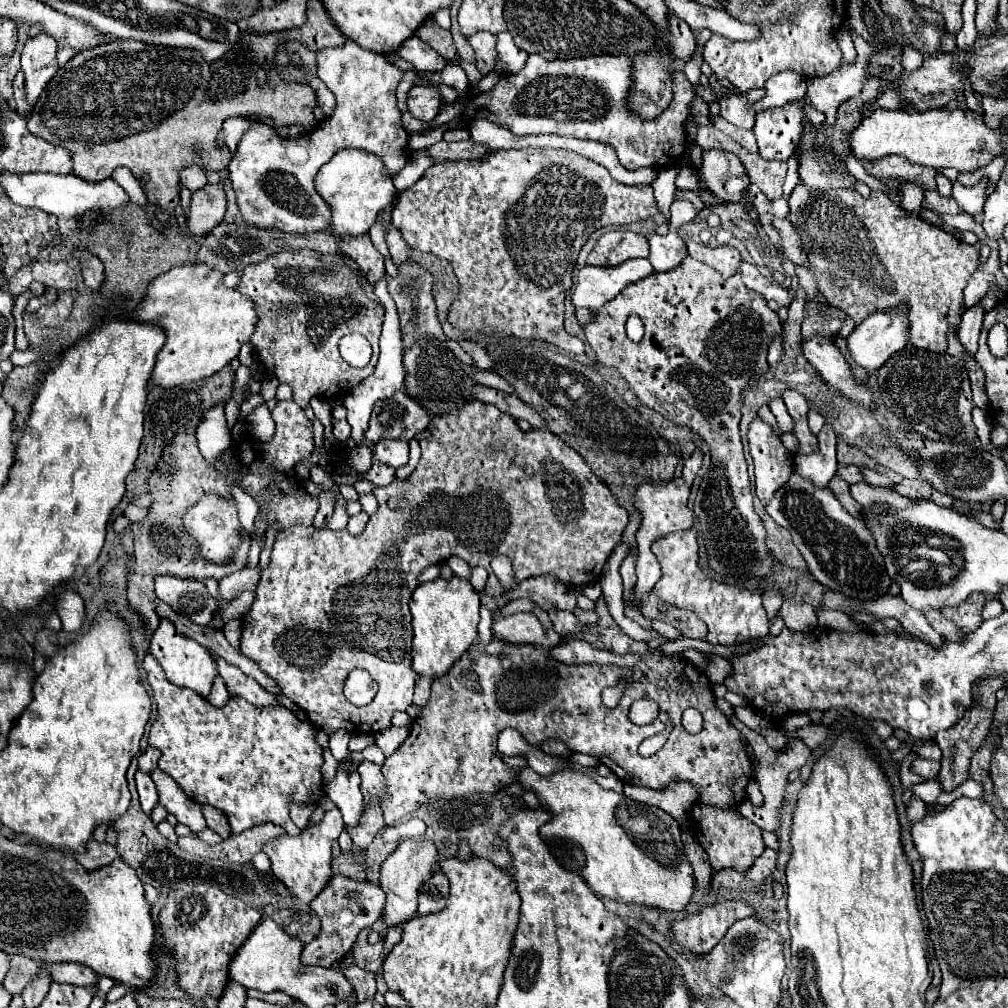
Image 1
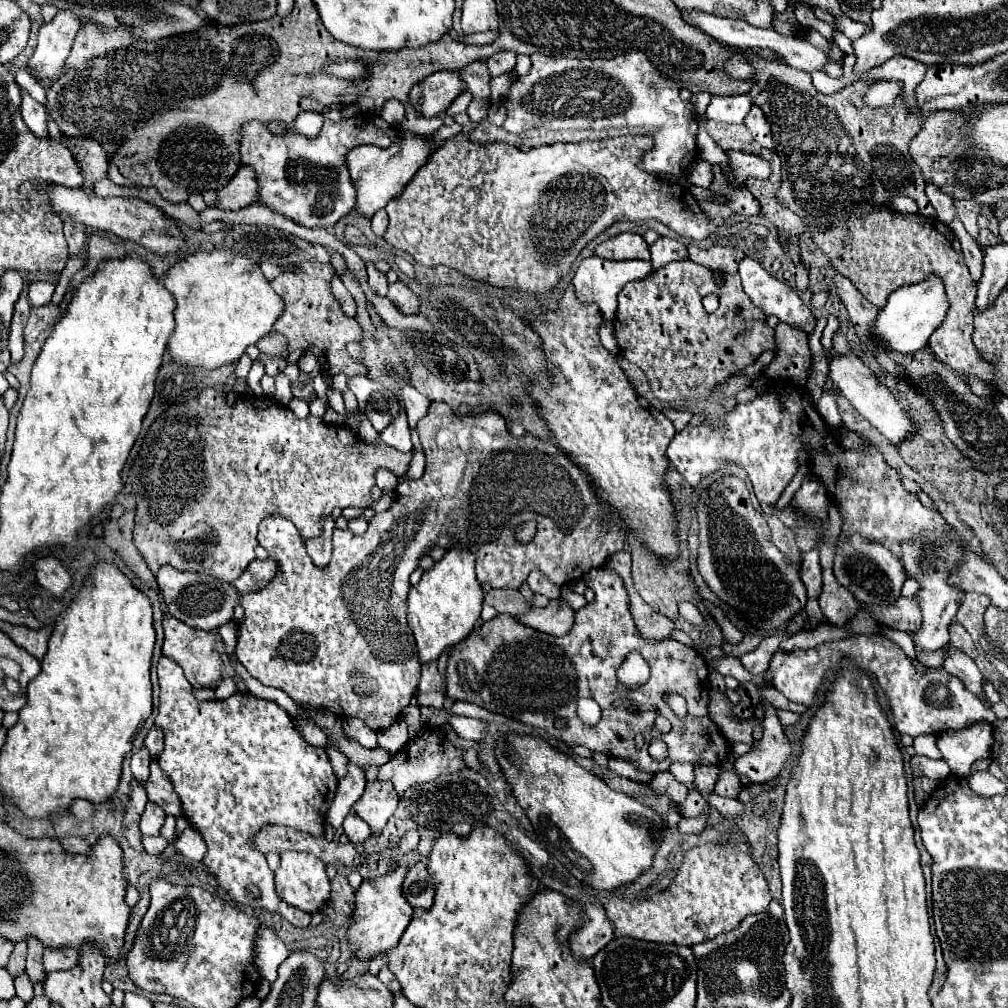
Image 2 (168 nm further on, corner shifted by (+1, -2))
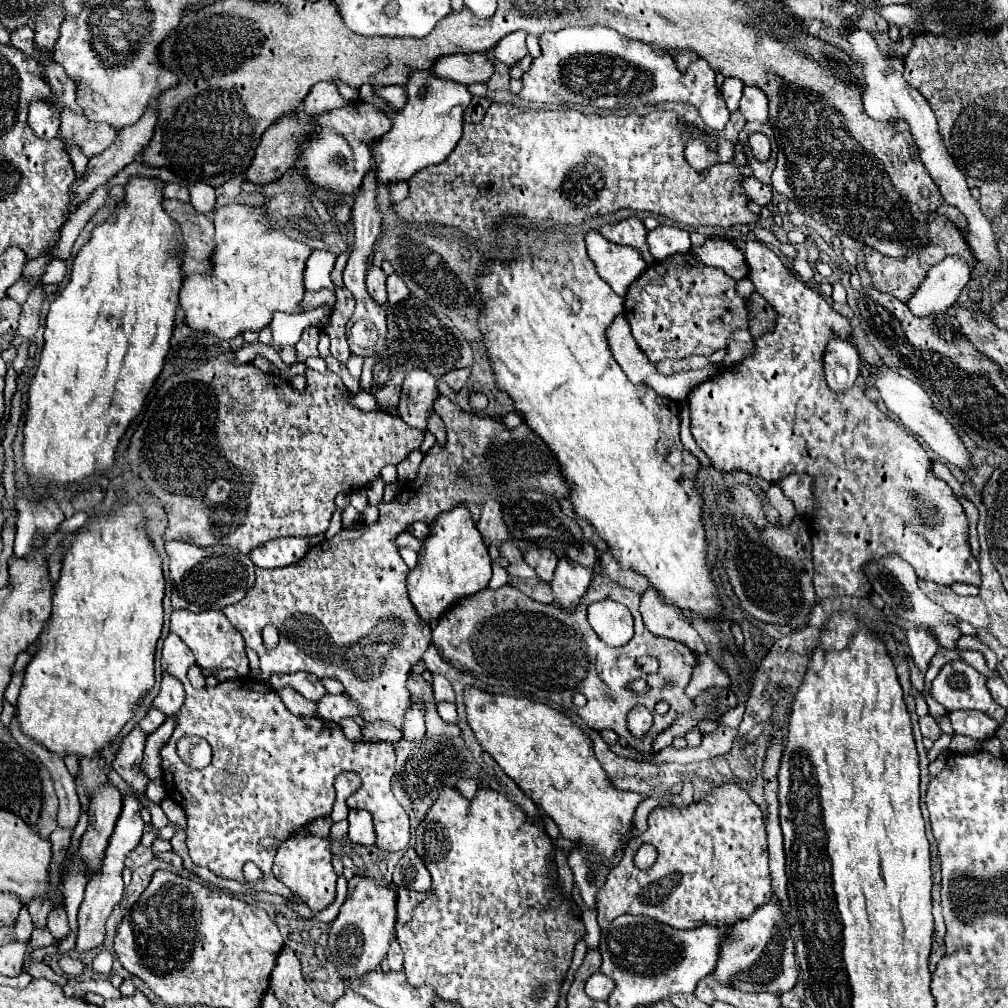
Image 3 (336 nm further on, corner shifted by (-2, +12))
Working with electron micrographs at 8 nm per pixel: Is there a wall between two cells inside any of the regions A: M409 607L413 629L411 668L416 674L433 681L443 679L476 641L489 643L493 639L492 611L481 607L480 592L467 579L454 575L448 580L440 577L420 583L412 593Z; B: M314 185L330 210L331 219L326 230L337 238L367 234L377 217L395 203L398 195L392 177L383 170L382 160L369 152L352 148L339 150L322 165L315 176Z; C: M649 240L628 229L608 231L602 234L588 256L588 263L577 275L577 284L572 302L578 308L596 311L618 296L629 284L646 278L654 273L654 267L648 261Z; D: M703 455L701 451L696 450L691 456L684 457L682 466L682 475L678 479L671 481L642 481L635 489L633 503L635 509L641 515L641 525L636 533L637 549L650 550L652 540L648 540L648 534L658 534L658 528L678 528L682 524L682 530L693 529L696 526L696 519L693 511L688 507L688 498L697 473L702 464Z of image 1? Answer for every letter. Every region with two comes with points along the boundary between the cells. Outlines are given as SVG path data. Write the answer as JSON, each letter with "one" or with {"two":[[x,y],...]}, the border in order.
{"A":{"two":[[481,607],[479,609],[480,619],[476,626],[477,640]]},"B":"one","C":{"two":[[647,258],[634,257],[616,266],[587,265]]},"D":"one"}

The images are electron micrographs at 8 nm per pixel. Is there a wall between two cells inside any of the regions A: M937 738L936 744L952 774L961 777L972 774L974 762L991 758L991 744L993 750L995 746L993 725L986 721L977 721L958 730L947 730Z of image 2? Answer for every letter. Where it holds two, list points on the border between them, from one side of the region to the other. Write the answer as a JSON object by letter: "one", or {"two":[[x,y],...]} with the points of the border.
{"A":"one"}

